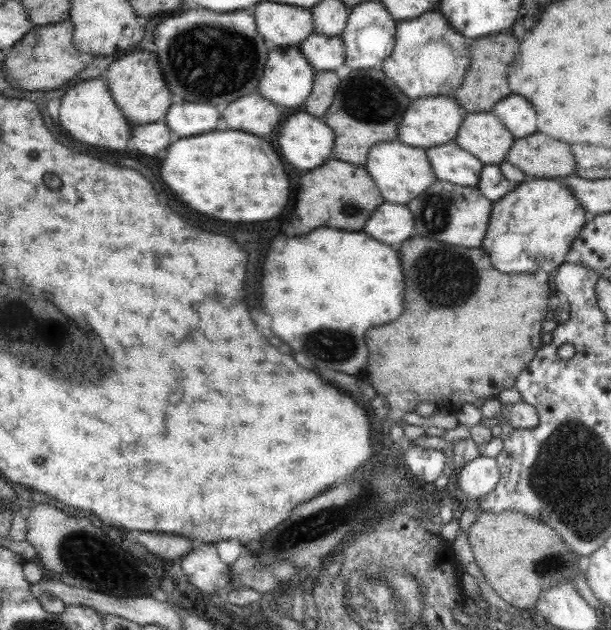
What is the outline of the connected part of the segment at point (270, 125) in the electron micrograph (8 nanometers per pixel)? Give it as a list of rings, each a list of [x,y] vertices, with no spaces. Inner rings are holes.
[[[243,95],[232,100],[219,117],[228,129],[252,135],[268,135],[281,124],[278,106],[266,101],[261,95]]]

